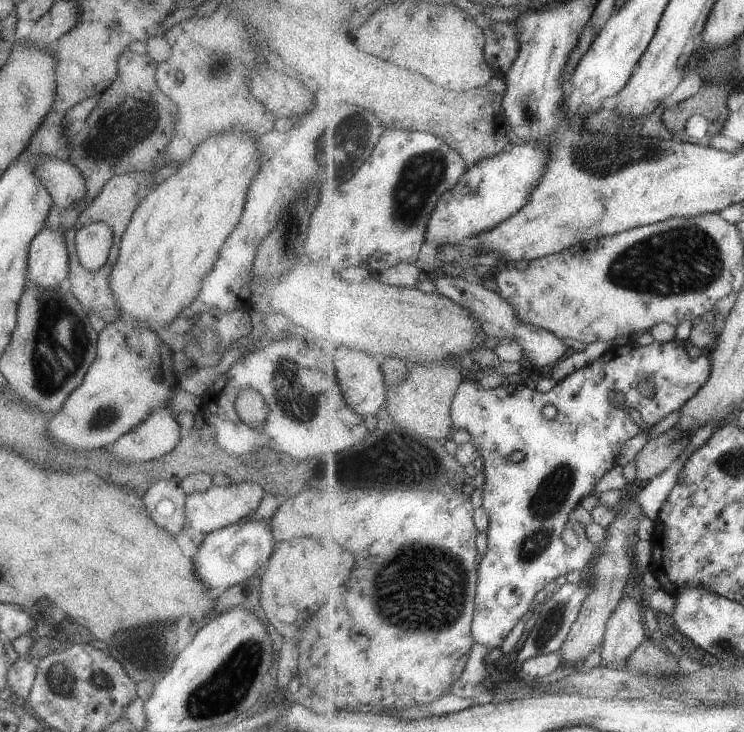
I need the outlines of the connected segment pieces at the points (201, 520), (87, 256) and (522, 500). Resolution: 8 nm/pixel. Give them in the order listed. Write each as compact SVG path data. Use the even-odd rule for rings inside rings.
M250 481L231 482L226 487L212 485L206 492L187 494L185 525L182 533L196 546L199 546L209 532L249 518L256 511L265 495L266 492L260 485Z
M98 220L84 225L75 236L77 255L85 269L97 271L106 264L113 245L113 230Z
M676 339L672 342L662 344L661 342L653 342L651 345L642 346L634 344L631 341L623 346L613 346L606 351L601 358L594 361L592 364L577 370L565 377L564 380L559 381L558 386L550 392L543 393L537 389L532 390L530 386L526 386L524 383L504 385L495 389L486 390L480 385L480 380L465 380L462 383L457 397L453 402L453 417L456 428L464 428L471 435L471 441L480 449L481 456L485 462L485 470L487 475L487 484L485 488L483 507L490 516L490 525L488 526L488 550L481 561L481 570L479 574L479 589L477 592L477 613L475 614L475 621L473 626L474 636L477 638L477 642L487 646L489 649L501 648L502 644L506 642L506 638L512 634L512 630L522 622L522 618L526 616L526 612L530 610L532 606L532 600L536 598L536 594L540 594L540 590L544 590L550 582L556 580L560 574L569 576L572 571L584 570L592 558L594 558L596 552L600 551L600 546L594 544L588 534L586 534L586 526L582 523L574 523L574 530L580 538L580 542L573 550L568 548L568 544L564 542L564 530L568 528L570 520L572 520L572 512L581 506L584 502L584 498L588 498L590 494L593 494L596 490L596 486L604 480L604 476L614 468L618 462L621 454L623 453L624 446L629 440L632 440L635 436L638 436L641 431L648 428L652 428L662 422L666 416L670 416L672 412L681 410L685 407L685 404L696 397L701 392L703 387L708 384L710 377L713 376L713 359L710 352L704 353L703 356L694 360L690 358L688 354L688 346L686 342L690 343L690 340L681 341ZM645 381L650 381L655 385L655 395L644 396L644 393L640 390L641 384ZM614 394L622 394L625 397L625 406L622 406L622 402L614 402ZM549 404L553 404L558 408L559 416L553 419L541 416L542 410ZM641 414L642 422L638 422L634 416Z

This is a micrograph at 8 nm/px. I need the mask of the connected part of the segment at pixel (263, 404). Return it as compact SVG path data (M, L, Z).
M248 387L238 392L234 409L240 420L248 427L258 431L265 428L269 408L266 399L257 390Z

